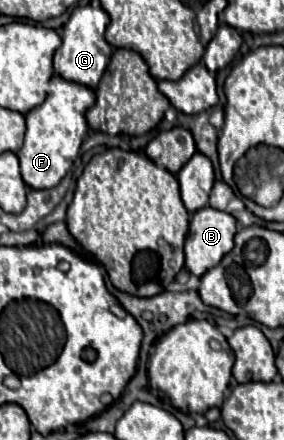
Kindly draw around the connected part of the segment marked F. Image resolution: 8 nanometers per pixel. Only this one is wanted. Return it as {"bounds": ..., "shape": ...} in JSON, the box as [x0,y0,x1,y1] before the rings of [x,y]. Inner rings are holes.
{"bounds":[17,76,95,188],"shape":[[[61,76],[51,78],[51,90],[45,102],[25,114],[27,132],[25,144],[17,152],[21,162],[21,176],[31,188],[55,188],[79,156],[81,142],[87,134],[85,112],[95,104],[95,92],[83,84],[69,82]]]}

